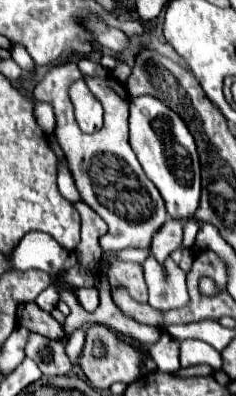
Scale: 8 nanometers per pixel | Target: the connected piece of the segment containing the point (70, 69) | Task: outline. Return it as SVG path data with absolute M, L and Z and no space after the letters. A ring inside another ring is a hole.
M63 63L49 69L49 73L39 81L33 89L33 97L49 103L55 113L55 137L65 151L69 171L81 193L83 201L103 217L109 225L107 235L99 239L103 251L119 251L127 247L135 249L149 249L153 233L165 223L167 211L163 197L159 195L157 187L147 179L145 171L141 169L131 145L129 145L129 93L125 85L121 85L111 75L107 77L87 77L81 73L77 63ZM75 79L85 79L89 89L101 101L105 109L105 127L97 133L83 133L77 125L74 116L74 107L67 95L67 87Z

